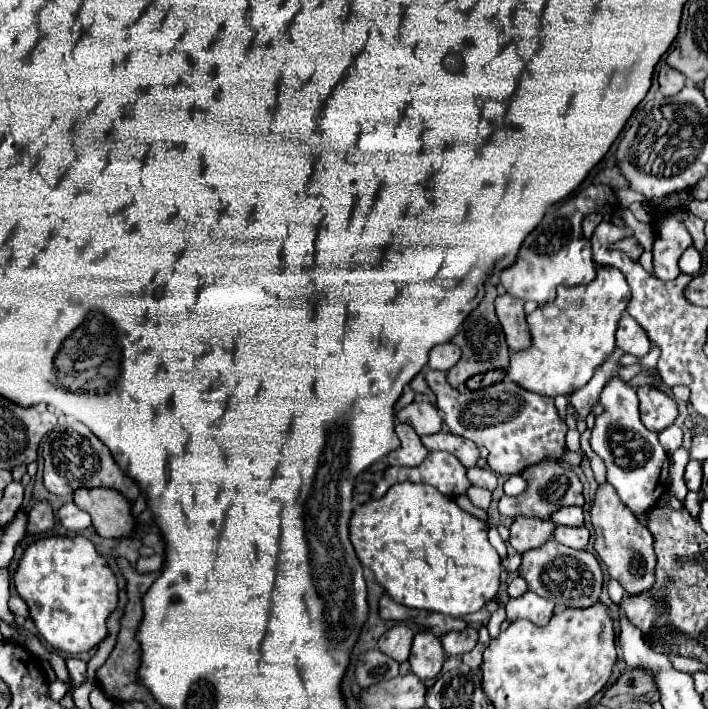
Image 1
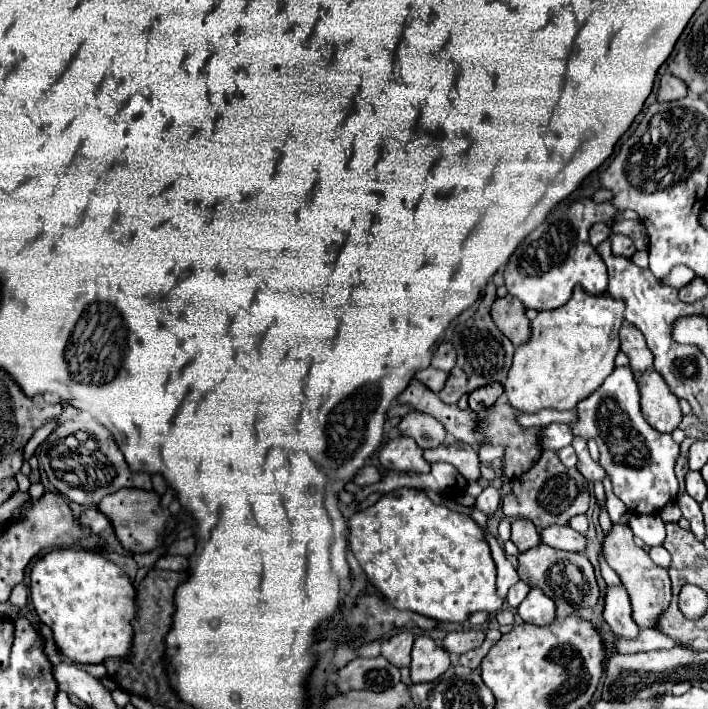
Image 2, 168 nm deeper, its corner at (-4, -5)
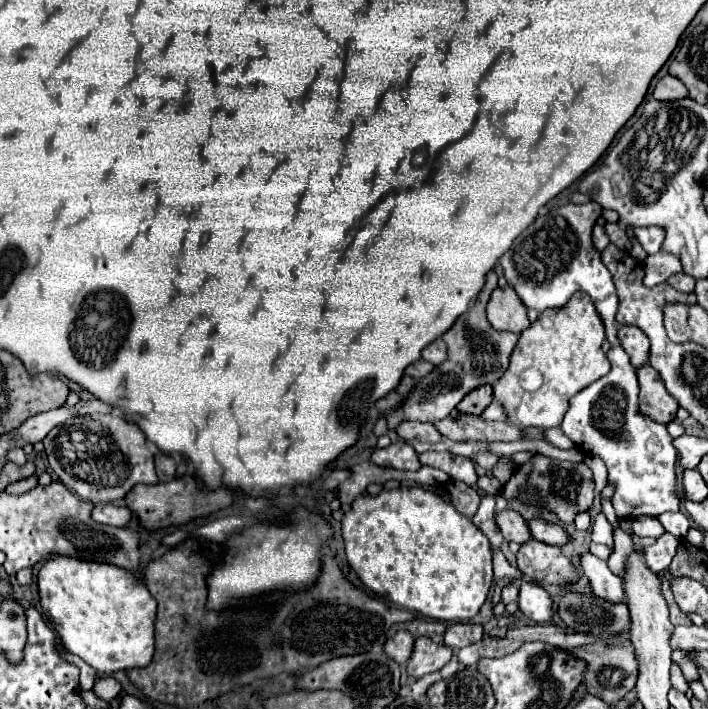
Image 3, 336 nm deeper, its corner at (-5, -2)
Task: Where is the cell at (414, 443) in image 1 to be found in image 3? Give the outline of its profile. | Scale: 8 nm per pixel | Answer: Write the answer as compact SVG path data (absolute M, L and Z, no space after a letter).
M394 443L394 445L388 445L386 449L374 451L372 463L380 465L380 467L388 465L392 469L404 469L404 471L418 471L420 469L416 451L406 443Z

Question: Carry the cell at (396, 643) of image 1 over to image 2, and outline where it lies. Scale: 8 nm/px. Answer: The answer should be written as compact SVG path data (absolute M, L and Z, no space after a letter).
M399 632L381 644L381 654L395 666L409 666L411 664L411 646L415 636L411 632Z

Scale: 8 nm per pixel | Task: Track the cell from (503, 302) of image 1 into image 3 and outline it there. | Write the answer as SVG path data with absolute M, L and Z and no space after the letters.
M508 285L492 291L486 311L492 327L500 331L512 331L520 335L524 329L530 327L524 303L520 303L520 297L516 295L516 291L512 291L512 287Z

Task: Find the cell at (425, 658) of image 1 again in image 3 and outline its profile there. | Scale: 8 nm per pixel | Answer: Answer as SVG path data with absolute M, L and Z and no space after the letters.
M418 637L414 643L412 657L408 659L408 673L412 677L424 677L428 673L440 671L452 657L452 649L446 645L436 645L428 637Z

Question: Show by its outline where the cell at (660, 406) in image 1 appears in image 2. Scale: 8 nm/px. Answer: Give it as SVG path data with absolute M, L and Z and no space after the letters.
M653 368L635 372L635 380L641 390L643 418L659 432L673 432L683 416L675 394L667 390L667 384L659 378L659 374L655 374Z

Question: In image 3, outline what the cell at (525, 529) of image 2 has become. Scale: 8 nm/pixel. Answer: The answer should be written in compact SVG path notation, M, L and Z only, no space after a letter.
M514 509L496 511L496 525L506 541L514 541L514 543L522 545L530 539L530 533L526 529L528 525L526 525L524 517L520 513L516 513Z

